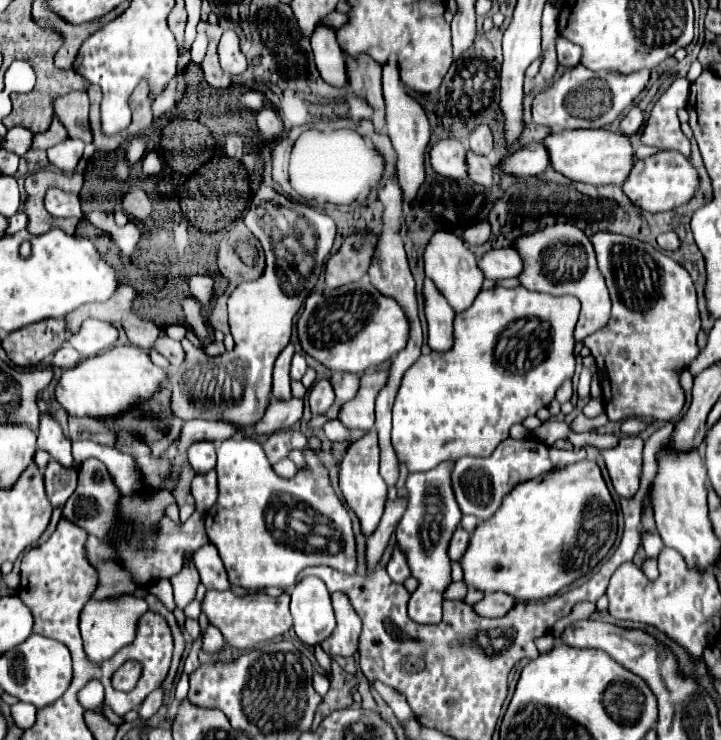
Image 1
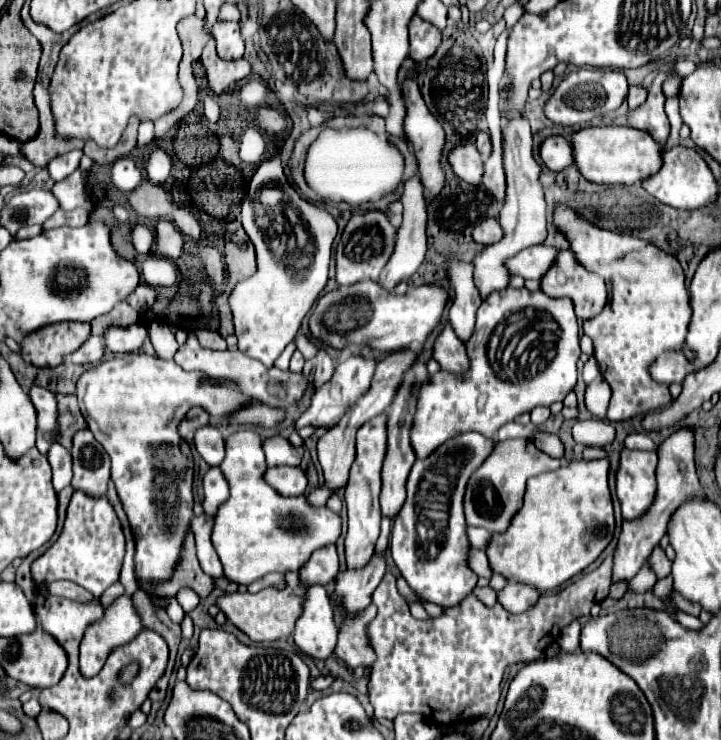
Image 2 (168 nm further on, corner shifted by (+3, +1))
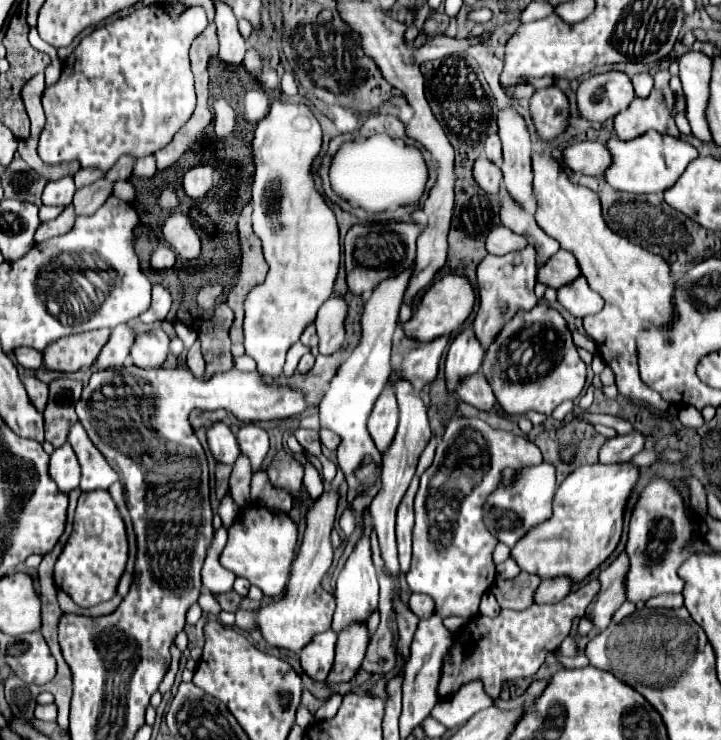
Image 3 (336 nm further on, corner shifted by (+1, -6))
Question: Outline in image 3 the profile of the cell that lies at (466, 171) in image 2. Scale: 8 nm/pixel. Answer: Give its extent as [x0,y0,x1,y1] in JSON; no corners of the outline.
[473,156,501,194]

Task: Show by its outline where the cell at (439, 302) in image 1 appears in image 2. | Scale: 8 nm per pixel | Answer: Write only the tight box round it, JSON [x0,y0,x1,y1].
[433,325,469,375]

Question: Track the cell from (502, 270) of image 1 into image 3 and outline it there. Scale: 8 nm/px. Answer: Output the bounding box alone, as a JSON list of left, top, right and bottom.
[537,250,581,290]

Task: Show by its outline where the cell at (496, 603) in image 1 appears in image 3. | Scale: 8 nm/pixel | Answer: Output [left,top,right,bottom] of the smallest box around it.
[535,578,571,604]

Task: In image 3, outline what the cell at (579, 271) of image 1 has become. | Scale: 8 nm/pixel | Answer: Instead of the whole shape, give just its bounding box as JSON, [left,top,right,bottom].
[557,276,603,318]

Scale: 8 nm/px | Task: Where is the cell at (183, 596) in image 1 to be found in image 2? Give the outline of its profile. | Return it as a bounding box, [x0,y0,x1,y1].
[177,589,199,613]

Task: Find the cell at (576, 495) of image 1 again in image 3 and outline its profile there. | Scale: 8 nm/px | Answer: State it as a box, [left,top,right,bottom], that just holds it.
[511,462,639,584]

